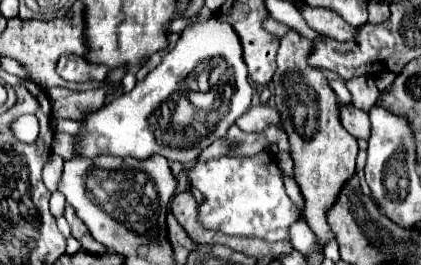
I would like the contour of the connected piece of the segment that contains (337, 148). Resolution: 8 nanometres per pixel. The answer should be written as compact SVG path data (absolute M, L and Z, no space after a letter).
M289 30L281 38L281 48L277 52L277 72L273 76L273 92L277 110L283 118L283 128L289 136L291 160L295 162L295 180L305 198L303 218L317 234L319 242L325 244L333 238L325 212L329 210L331 202L335 202L335 194L339 194L343 180L353 176L359 146L339 120L339 100L331 90L329 80L321 70L309 66L307 60L311 50L313 42L295 30Z

